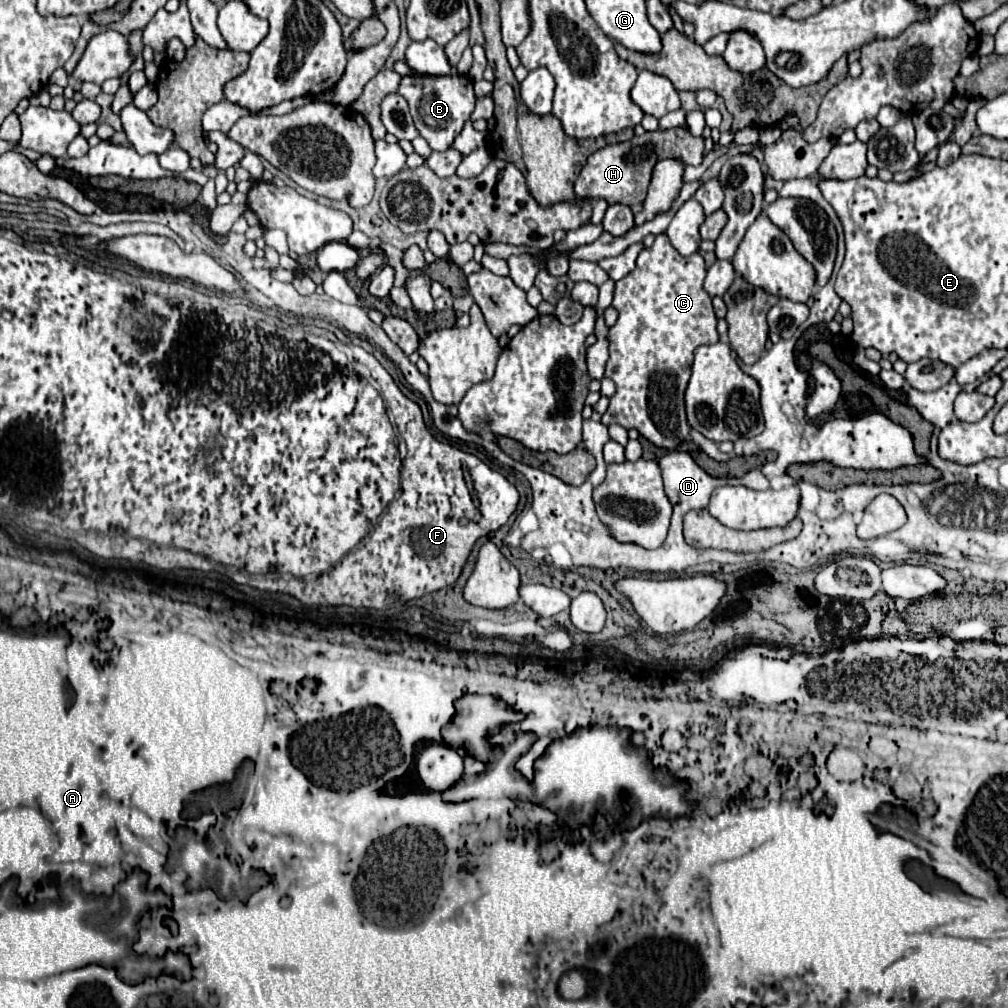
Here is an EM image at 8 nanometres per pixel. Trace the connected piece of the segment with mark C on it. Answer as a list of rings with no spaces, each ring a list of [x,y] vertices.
[[[659,235],[659,237],[655,239],[655,243],[653,243],[649,249],[643,249],[643,251],[639,253],[635,269],[633,269],[629,275],[625,275],[623,279],[619,279],[619,281],[615,283],[613,307],[619,311],[619,319],[617,319],[617,323],[609,329],[609,361],[607,361],[607,367],[605,367],[605,377],[609,377],[609,379],[615,383],[617,391],[615,391],[615,395],[611,397],[609,409],[605,411],[605,415],[603,415],[603,419],[601,419],[603,425],[609,427],[609,425],[615,423],[615,425],[625,427],[627,431],[629,431],[629,429],[637,429],[637,431],[639,431],[645,439],[649,439],[653,445],[657,445],[657,447],[661,447],[661,449],[669,449],[669,451],[671,451],[671,449],[677,449],[683,441],[687,441],[691,427],[689,427],[687,417],[685,417],[685,401],[683,401],[683,397],[685,397],[687,381],[689,381],[689,377],[691,377],[691,365],[693,365],[695,349],[701,347],[701,345],[713,345],[713,343],[719,341],[717,317],[715,317],[715,313],[713,313],[711,297],[707,297],[707,293],[705,293],[705,289],[703,289],[703,277],[705,277],[705,263],[703,263],[703,257],[701,257],[699,253],[693,253],[693,255],[689,255],[689,257],[683,257],[683,255],[679,255],[677,249],[669,243],[667,235]]]

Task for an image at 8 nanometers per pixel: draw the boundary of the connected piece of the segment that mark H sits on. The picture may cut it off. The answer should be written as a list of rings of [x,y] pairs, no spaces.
[[[673,127],[665,131],[663,129],[649,131],[625,143],[607,145],[589,155],[585,167],[581,169],[575,181],[575,195],[605,199],[609,205],[621,203],[631,207],[635,203],[643,203],[651,179],[651,165],[655,165],[655,161],[663,157],[679,157],[685,161],[685,165],[697,167],[703,161],[703,137],[693,137],[685,127]]]

